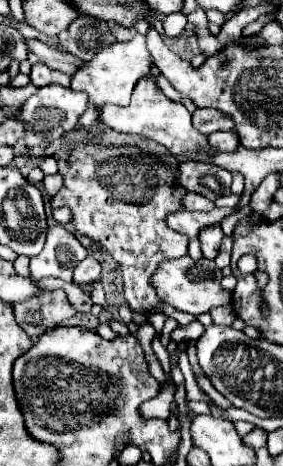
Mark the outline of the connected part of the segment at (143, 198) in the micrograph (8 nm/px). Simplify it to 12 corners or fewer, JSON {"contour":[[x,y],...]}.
{"contour":[[131,147],[59,151],[53,209],[113,255],[125,301],[189,239],[177,171]]}

